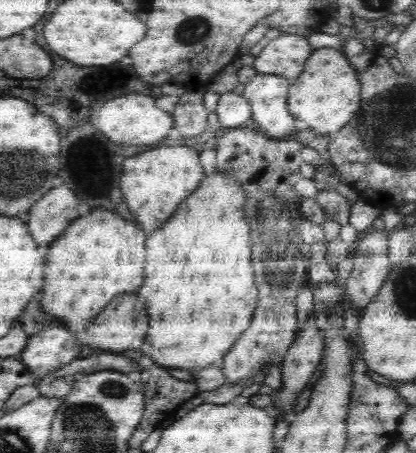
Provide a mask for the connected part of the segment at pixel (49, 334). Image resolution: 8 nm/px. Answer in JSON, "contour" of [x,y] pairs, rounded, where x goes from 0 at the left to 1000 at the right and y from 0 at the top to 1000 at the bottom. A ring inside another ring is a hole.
{"contour":[[[115,720],[91,742],[67,751],[63,768],[43,784],[46,799],[53,799],[79,834],[96,837],[137,819],[147,808],[183,795],[192,781],[192,768],[197,768],[197,755],[178,733],[159,733],[159,724],[149,724],[149,720]]]}

